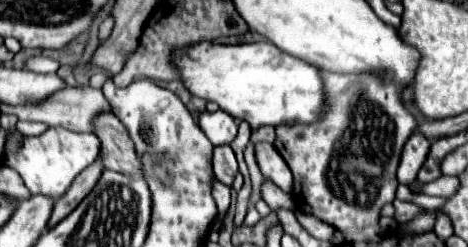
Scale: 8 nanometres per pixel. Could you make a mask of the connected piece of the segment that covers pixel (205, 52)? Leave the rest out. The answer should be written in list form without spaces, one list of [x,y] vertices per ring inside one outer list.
[[[201,42],[189,46],[189,50],[181,50],[177,66],[181,66],[181,80],[191,94],[217,102],[221,110],[249,122],[253,130],[261,126],[319,122],[327,108],[321,70],[301,58],[283,54],[271,42],[235,46]]]

